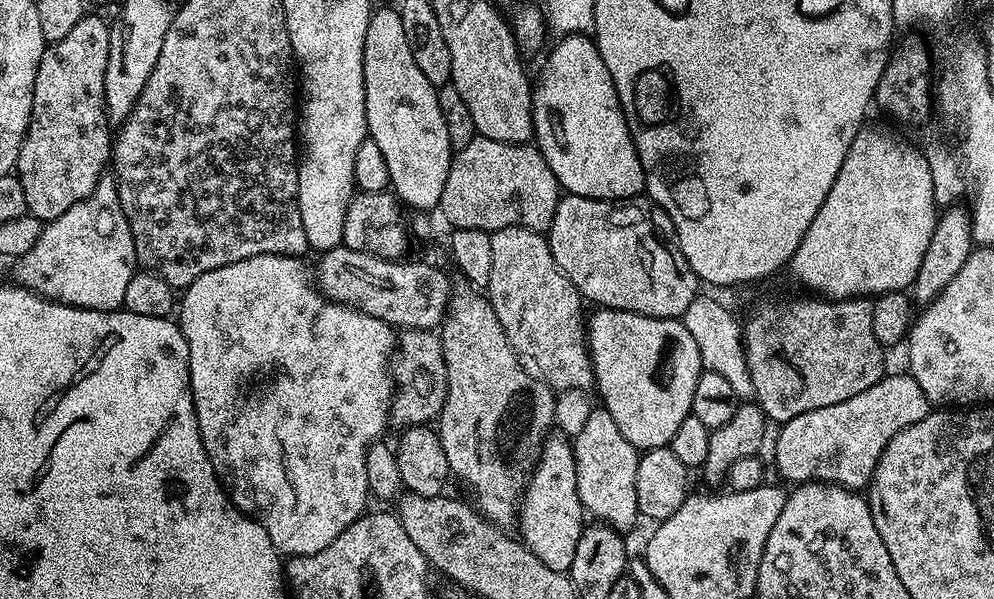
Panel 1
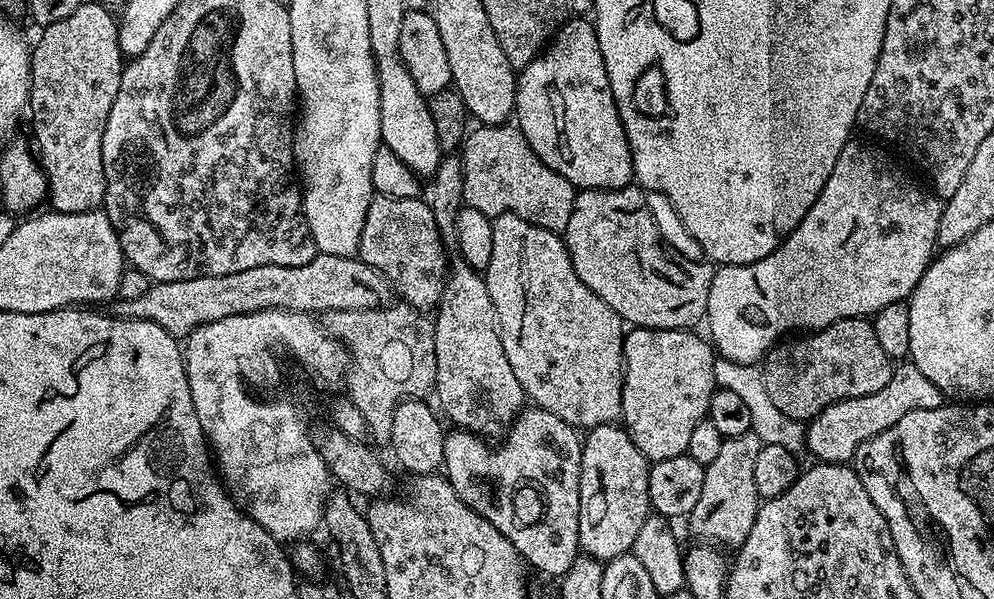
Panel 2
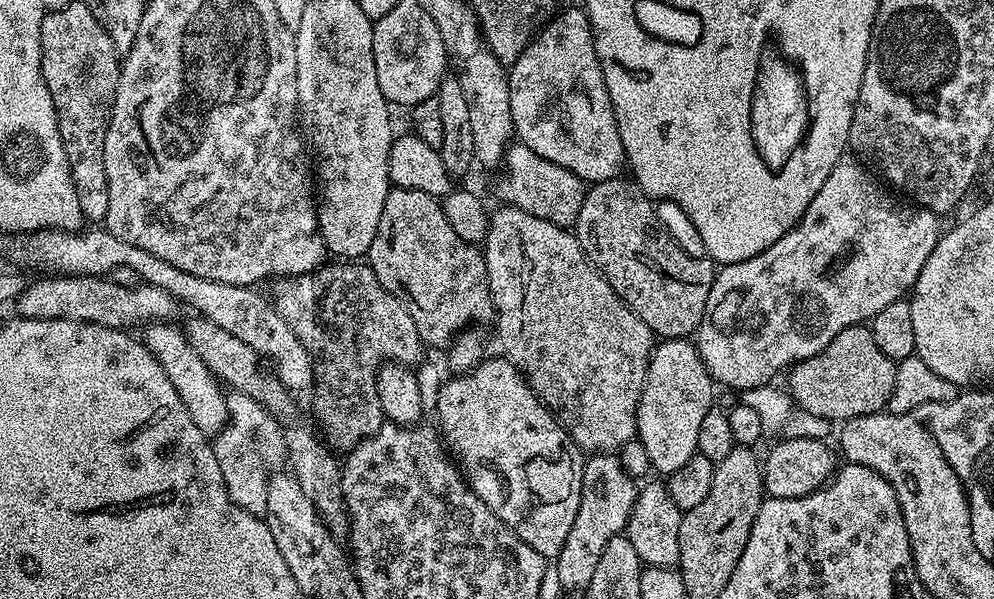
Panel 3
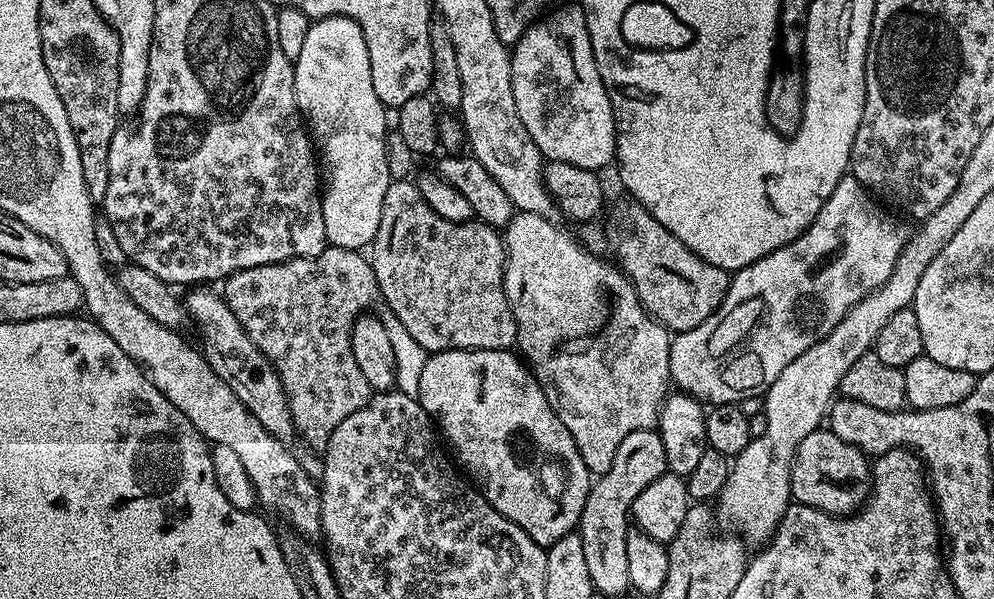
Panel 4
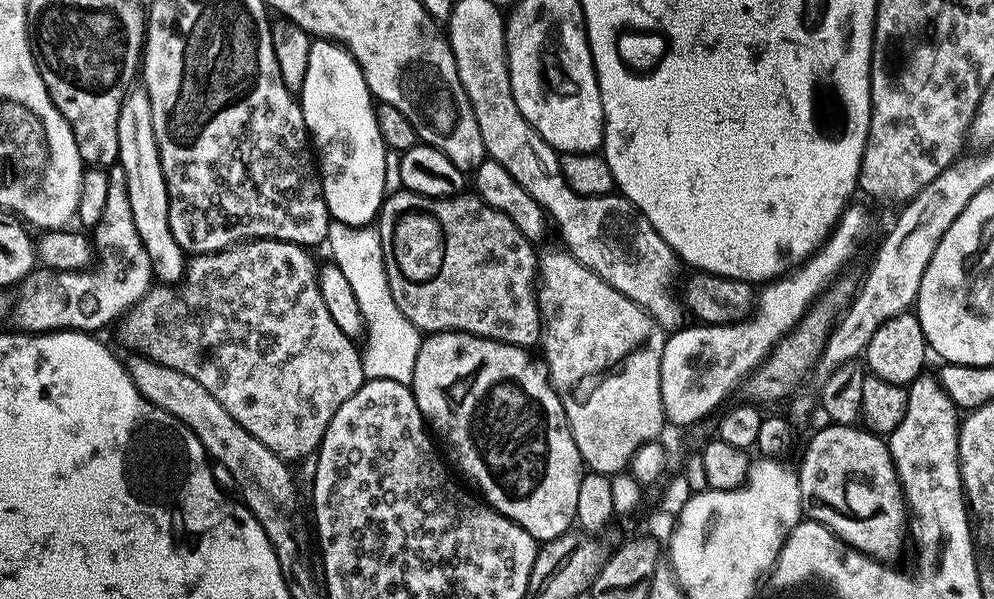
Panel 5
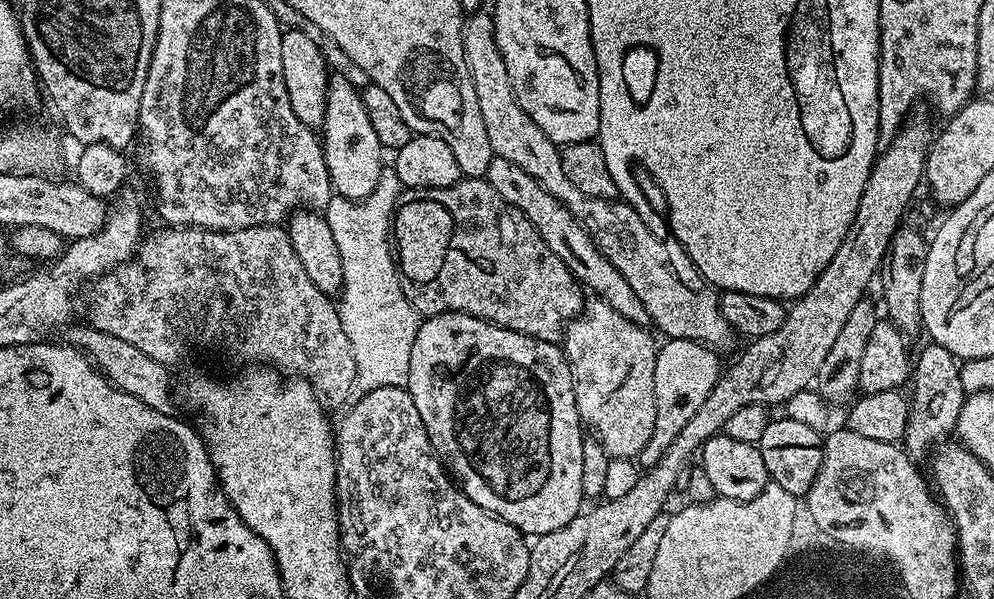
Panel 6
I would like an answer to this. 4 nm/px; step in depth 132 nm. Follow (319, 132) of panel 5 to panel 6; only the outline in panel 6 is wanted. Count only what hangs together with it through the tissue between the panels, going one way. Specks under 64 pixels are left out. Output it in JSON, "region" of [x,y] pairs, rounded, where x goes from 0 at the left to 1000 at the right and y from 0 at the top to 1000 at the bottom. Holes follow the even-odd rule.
{"region":[[[335,125],[330,137],[324,239],[335,322],[350,334],[368,332],[382,295],[384,249],[380,224],[376,224],[376,210],[372,210],[372,197],[368,197],[368,180],[364,177],[360,147],[346,127]]]}

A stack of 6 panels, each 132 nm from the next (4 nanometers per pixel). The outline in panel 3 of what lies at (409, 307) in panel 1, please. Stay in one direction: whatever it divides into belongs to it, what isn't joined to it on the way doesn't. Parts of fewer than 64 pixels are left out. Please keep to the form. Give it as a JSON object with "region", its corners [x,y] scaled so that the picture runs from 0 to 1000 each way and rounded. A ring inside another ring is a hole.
{"region":[[[46,457],[33,471],[25,472],[24,486],[11,503],[12,514],[21,534],[77,534],[88,541],[102,541],[108,548],[124,549],[125,541],[144,538],[169,538],[174,533],[178,509],[173,494],[164,482],[142,472],[136,481],[124,481],[105,461],[69,461],[67,457]]]}

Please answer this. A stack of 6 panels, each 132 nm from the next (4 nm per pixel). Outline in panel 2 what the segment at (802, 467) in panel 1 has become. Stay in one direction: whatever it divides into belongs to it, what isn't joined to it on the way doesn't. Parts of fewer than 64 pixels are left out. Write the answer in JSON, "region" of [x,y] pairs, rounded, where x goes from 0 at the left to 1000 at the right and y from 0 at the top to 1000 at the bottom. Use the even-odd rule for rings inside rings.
{"region":[[[905,604],[898,613],[895,638],[887,644],[879,658],[871,658],[867,664],[855,664],[854,668],[844,668],[831,684],[827,684],[818,701],[811,708],[811,748],[821,760],[822,770],[831,775],[853,775],[860,763],[863,745],[879,728],[887,725],[903,698],[911,698],[915,684],[940,684],[949,681],[952,663],[924,611],[916,604]]]}

